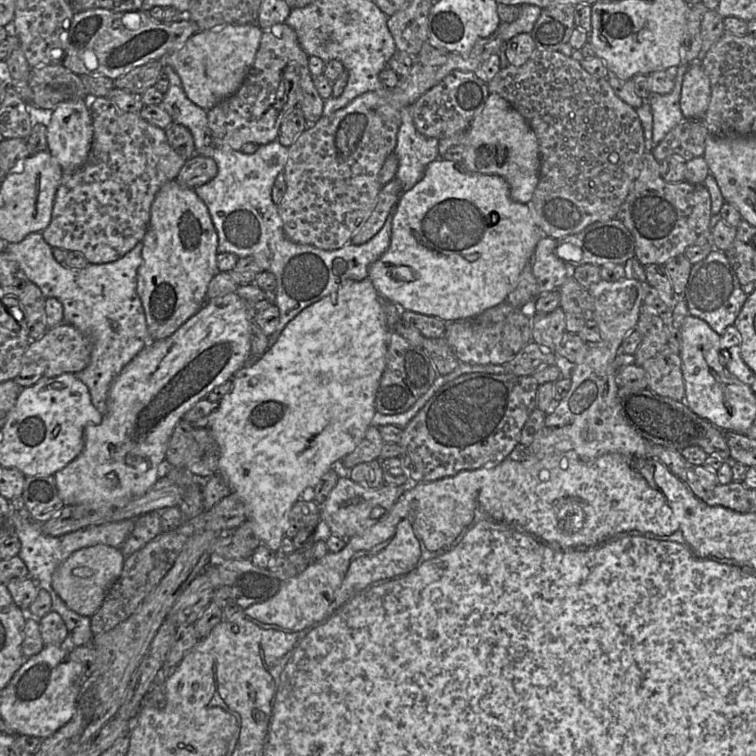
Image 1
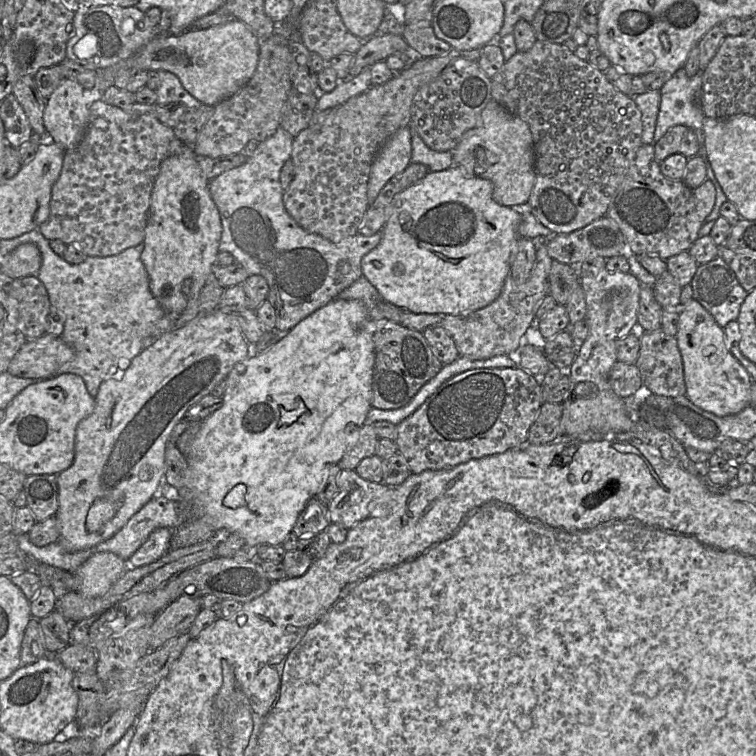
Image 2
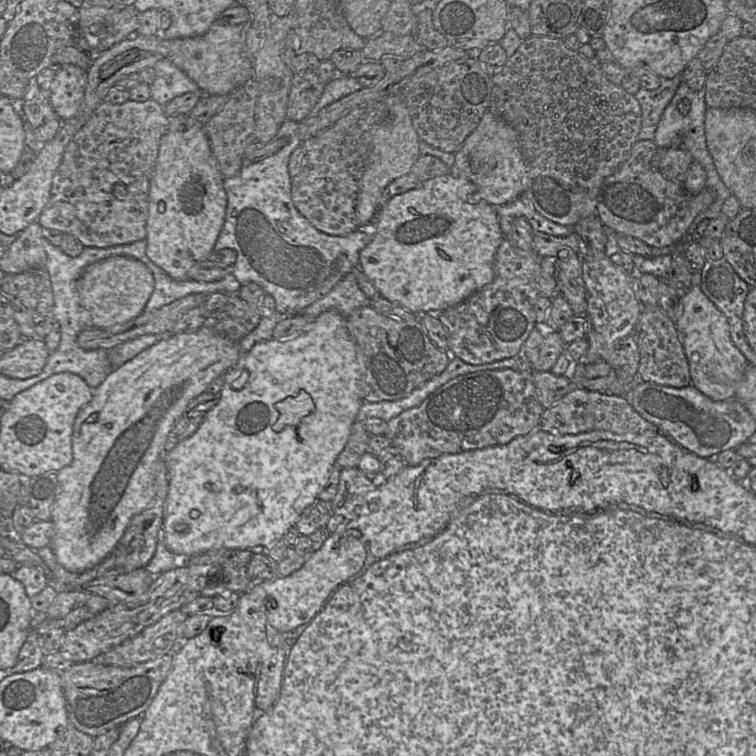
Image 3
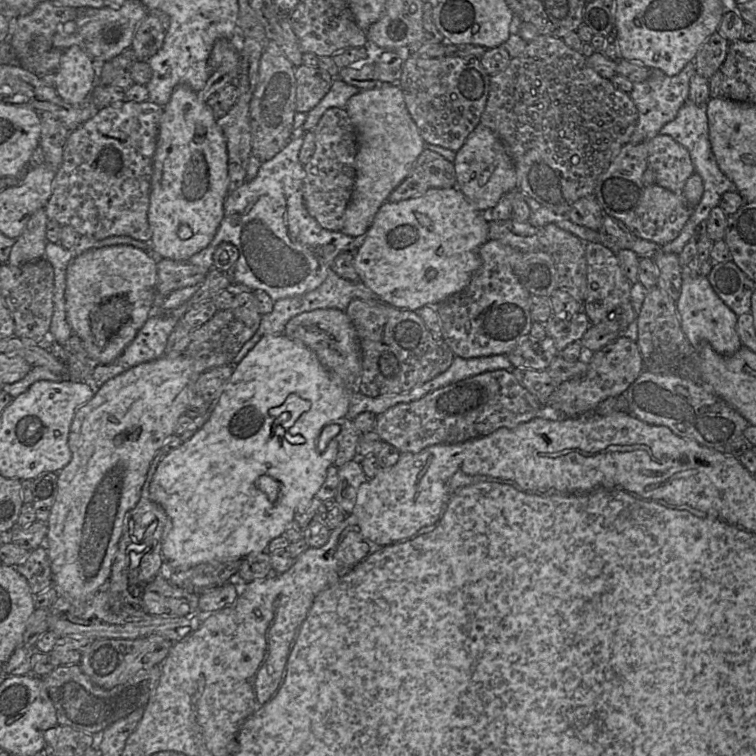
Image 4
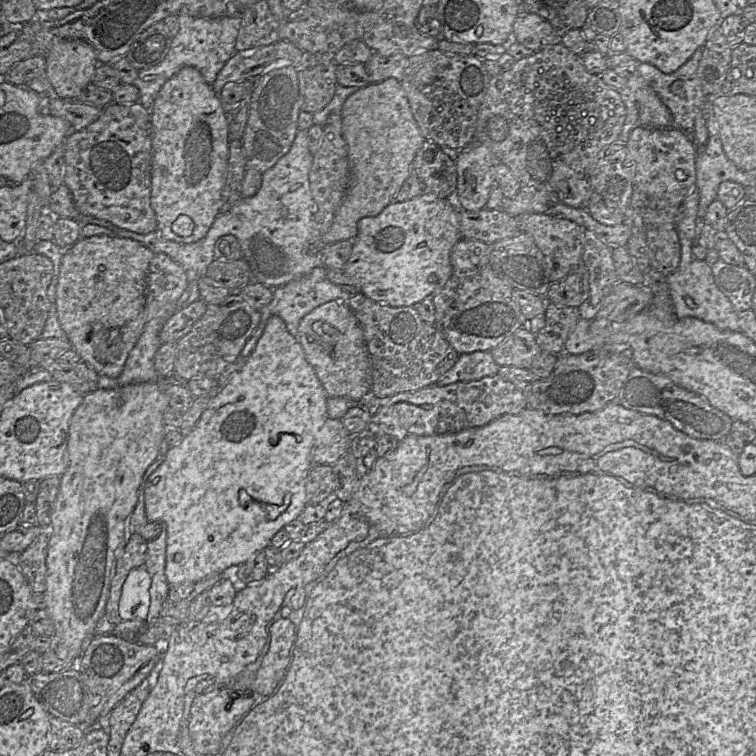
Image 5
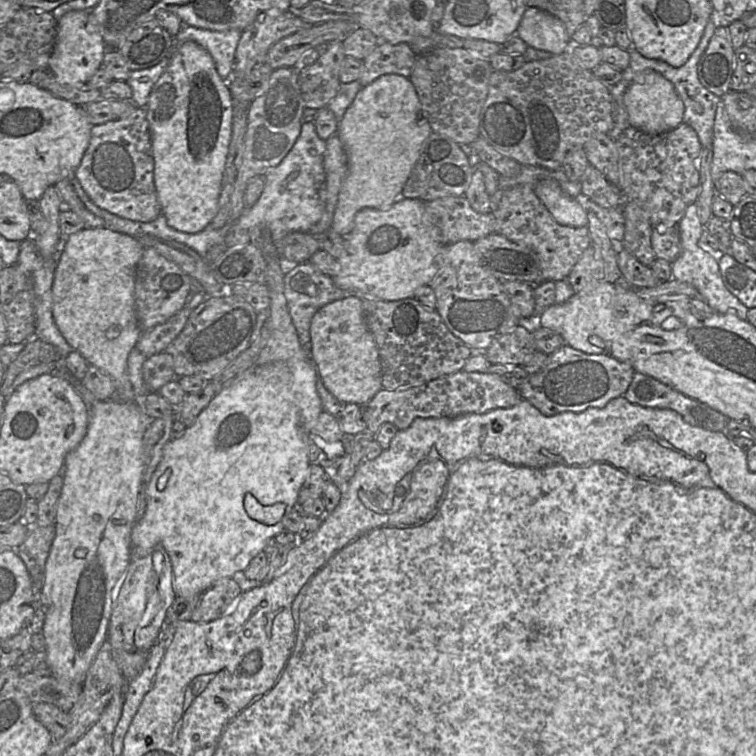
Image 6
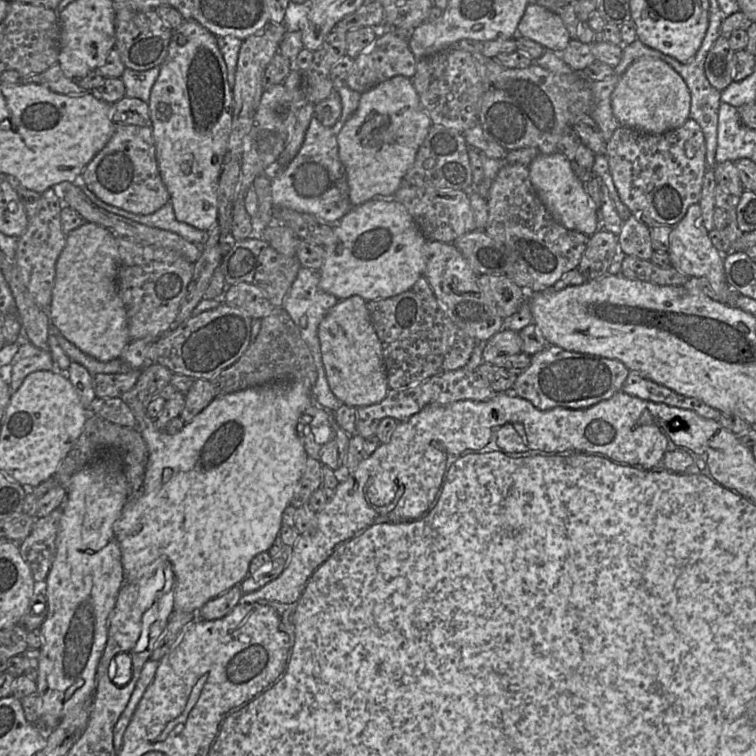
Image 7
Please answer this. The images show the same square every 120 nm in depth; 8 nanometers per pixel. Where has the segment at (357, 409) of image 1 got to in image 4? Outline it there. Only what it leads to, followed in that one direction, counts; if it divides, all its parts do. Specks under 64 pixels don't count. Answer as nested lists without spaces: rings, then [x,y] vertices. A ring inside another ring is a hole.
[[[265,335],[256,343],[256,345],[245,355],[242,361],[234,365],[234,371],[227,383],[222,387],[219,396],[212,403],[210,416],[203,426],[187,441],[182,442],[177,448],[168,452],[158,464],[156,472],[149,486],[150,499],[161,506],[167,517],[171,521],[171,529],[164,535],[162,540],[162,556],[166,566],[171,570],[189,569],[203,563],[227,562],[243,559],[252,553],[263,552],[267,550],[268,544],[275,538],[281,536],[287,527],[302,514],[316,493],[324,483],[328,468],[334,464],[338,448],[338,435],[334,437],[324,452],[317,450],[317,442],[322,430],[332,423],[342,424],[342,419],[347,417],[350,394],[357,390],[349,388],[341,381],[337,381],[328,370],[321,364],[316,354],[298,340],[290,339],[286,335]],[[290,394],[296,394],[303,399],[309,400],[310,409],[303,413],[294,425],[289,428],[288,433],[292,436],[301,435],[305,439],[303,444],[291,444],[286,437],[278,436],[275,432],[275,418],[269,414],[269,409],[282,405]]]

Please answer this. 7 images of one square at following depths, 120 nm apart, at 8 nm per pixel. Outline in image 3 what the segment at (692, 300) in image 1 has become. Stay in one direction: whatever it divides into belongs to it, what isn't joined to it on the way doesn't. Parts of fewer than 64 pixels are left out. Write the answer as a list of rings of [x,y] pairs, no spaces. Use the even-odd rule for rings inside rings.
[[[723,257],[707,261],[702,269],[701,289],[728,318],[742,318],[744,304],[751,287]]]

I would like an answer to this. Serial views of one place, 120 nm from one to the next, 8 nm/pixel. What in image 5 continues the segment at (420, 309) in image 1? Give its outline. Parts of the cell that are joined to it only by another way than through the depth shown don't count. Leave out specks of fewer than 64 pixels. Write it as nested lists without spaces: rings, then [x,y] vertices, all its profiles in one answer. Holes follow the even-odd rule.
[[[413,198],[390,203],[378,216],[364,217],[358,222],[358,234],[344,271],[360,286],[366,297],[391,307],[415,306],[427,296],[438,293],[451,277],[451,252],[462,239],[457,211],[448,199]]]

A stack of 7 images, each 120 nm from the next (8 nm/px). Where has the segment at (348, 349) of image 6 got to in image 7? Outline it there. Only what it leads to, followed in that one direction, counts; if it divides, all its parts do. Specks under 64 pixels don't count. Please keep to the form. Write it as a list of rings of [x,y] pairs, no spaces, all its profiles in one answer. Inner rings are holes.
[[[358,295],[339,300],[318,326],[322,362],[329,387],[347,406],[359,408],[382,401],[389,390],[383,349],[367,301]]]

